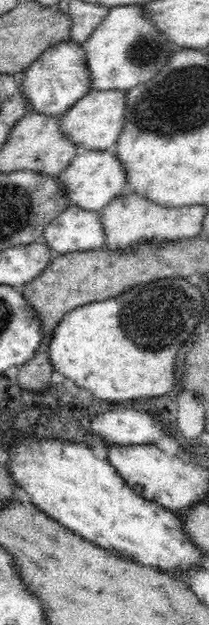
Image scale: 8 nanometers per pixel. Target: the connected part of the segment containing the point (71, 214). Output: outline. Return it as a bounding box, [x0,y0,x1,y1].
[43,203,105,255]

